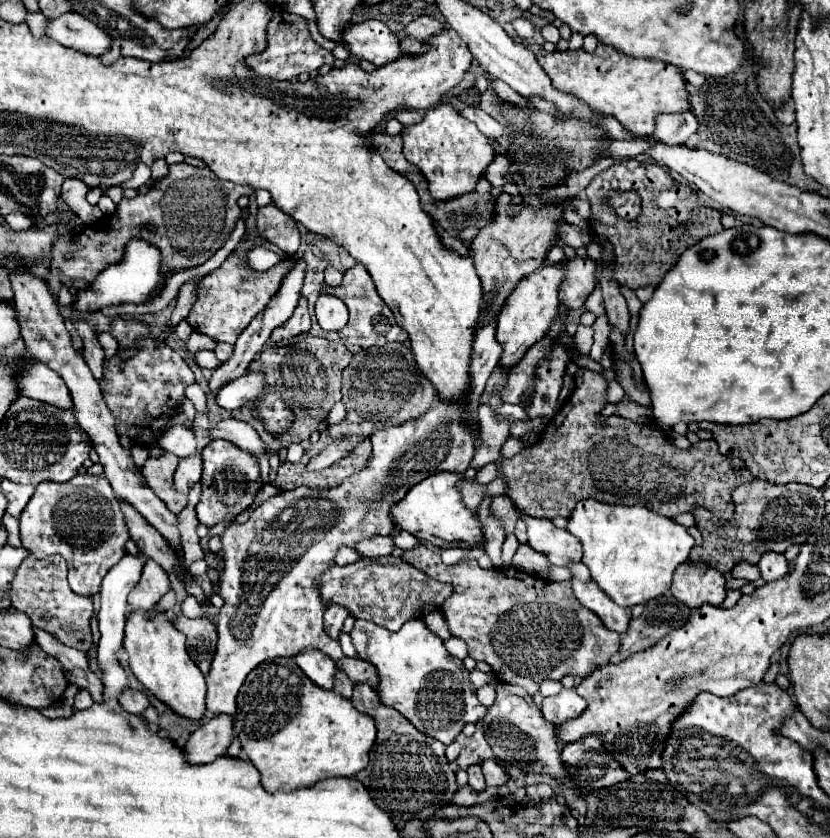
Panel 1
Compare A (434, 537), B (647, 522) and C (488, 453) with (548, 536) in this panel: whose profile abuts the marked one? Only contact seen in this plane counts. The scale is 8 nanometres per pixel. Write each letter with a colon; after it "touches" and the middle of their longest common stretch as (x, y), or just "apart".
A: apart
B: touches (577, 541)
C: apart

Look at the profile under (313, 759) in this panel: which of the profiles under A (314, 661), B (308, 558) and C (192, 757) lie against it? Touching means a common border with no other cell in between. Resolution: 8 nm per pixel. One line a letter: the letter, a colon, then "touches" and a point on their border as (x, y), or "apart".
A: touches (309, 678)
B: touches (248, 675)
C: touches (233, 726)

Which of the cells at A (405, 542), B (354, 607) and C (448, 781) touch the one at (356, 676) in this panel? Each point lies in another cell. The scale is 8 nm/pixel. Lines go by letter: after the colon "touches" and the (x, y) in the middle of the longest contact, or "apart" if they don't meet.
A: apart
B: apart
C: touches (365, 682)

